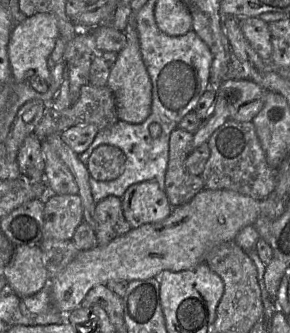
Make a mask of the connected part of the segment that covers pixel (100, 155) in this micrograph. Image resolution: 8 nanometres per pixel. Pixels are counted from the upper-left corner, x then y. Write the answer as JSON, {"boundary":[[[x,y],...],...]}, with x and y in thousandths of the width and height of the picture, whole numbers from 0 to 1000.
{"boundary":[[[348,435],[307,471],[300,508],[317,538],[362,547],[403,538],[424,520],[428,495],[421,450],[386,435]]]}

